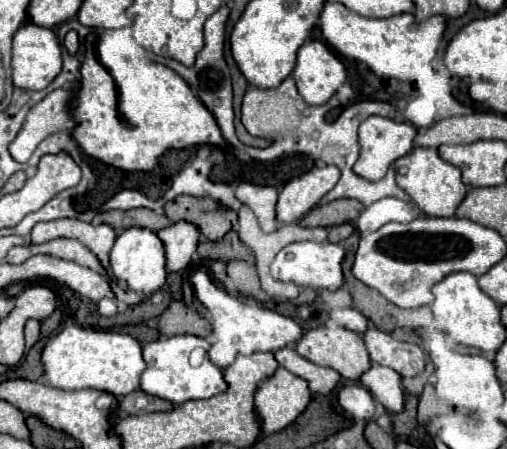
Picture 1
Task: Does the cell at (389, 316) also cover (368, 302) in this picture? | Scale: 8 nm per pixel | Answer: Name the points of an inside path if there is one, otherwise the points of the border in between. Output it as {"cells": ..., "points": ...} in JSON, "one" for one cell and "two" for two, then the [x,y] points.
{"cells":"one","points":[[378,308]]}

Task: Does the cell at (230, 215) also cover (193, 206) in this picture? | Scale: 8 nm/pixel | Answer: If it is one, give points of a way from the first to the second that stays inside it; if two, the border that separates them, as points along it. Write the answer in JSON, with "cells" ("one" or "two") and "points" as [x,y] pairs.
{"cells":"one","points":[[211,218]]}

